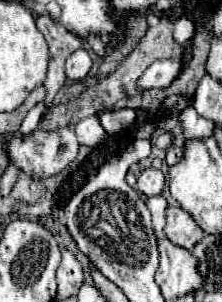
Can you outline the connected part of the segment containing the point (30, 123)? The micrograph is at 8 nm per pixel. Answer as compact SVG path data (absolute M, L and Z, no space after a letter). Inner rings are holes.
M38 102L38 104L26 114L26 118L24 118L20 130L24 130L24 134L28 134L28 130L36 130L36 126L38 126L40 116L42 116L44 110L46 110L46 104L44 104L44 102Z

